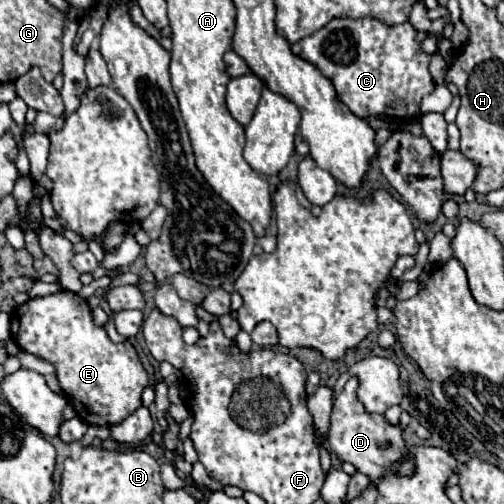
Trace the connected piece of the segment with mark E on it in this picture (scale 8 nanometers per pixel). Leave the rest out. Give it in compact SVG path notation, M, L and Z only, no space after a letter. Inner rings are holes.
M60 290L50 296L30 298L28 302L16 306L16 310L12 312L10 332L12 332L12 340L22 350L44 358L46 362L50 362L56 368L58 382L62 386L62 392L64 392L68 404L76 410L78 418L82 418L86 424L116 426L142 406L142 392L148 386L148 372L144 370L136 348L128 340L114 344L108 338L106 328L94 324L90 306L82 296L68 292L68 290Z

